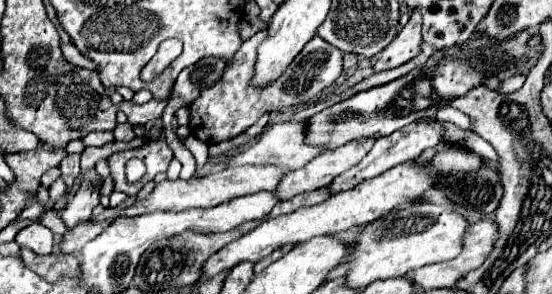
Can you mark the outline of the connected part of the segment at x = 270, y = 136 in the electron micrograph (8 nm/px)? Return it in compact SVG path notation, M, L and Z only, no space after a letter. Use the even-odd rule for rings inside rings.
M301 121L301 123L275 123L275 125L267 127L253 145L249 145L245 151L231 157L227 161L227 167L237 167L237 165L275 165L275 167L281 169L281 173L297 171L303 165L307 165L317 153L325 151L325 149L313 149L311 145L305 145L303 135L305 135L305 121Z

